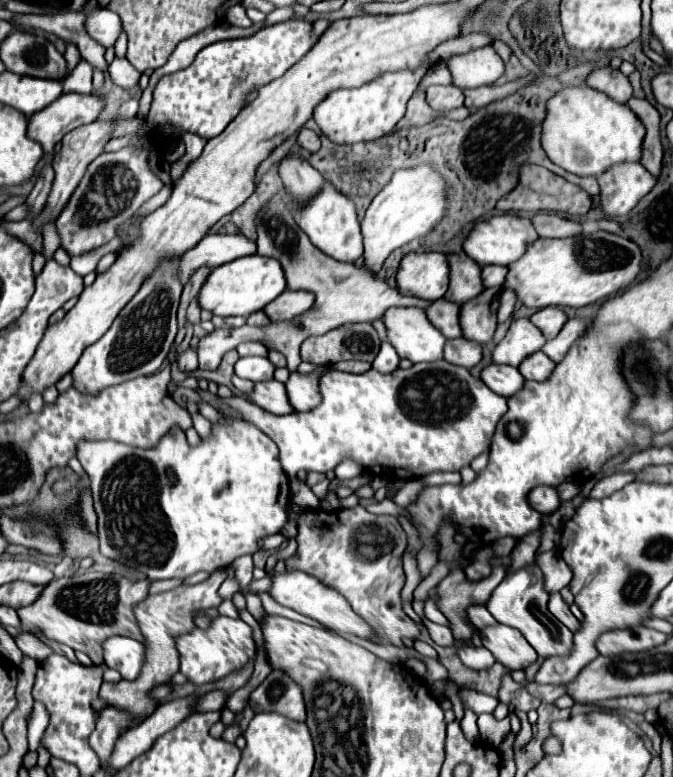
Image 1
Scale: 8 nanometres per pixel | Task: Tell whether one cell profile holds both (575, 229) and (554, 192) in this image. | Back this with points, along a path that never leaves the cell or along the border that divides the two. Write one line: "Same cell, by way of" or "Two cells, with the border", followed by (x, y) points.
Two cells, with the border (532, 215), (535, 213), (547, 212), (562, 214), (562, 216), (568, 216), (568, 218), (578, 219)

